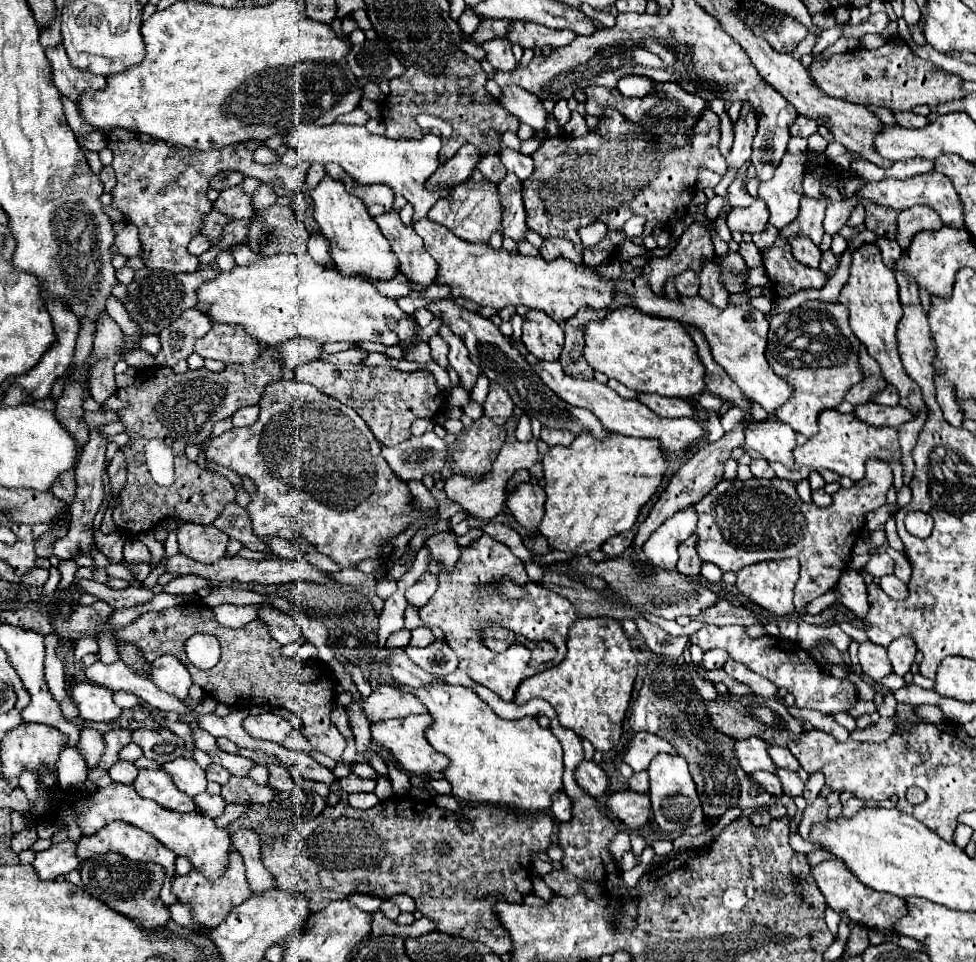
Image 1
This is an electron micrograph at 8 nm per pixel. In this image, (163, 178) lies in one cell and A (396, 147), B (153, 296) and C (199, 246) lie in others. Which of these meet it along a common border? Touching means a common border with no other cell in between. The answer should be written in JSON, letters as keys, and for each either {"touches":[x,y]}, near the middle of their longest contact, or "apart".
{"A":{"touches":[297,152]},"B":{"touches":[170,271]},"C":{"touches":[188,244]}}

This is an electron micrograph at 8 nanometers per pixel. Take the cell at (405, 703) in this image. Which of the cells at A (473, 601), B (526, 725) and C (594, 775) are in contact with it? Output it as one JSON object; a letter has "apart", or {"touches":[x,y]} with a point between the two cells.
{"A":"apart","B":{"touches":[410,693]},"C":"apart"}

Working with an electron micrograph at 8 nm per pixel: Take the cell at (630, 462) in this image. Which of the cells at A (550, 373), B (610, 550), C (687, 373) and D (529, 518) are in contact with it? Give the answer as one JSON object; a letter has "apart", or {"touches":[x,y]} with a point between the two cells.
{"A":{"touches":[643,438]},"B":{"touches":[614,535]},"C":"apart","D":{"touches":[544,511]}}

